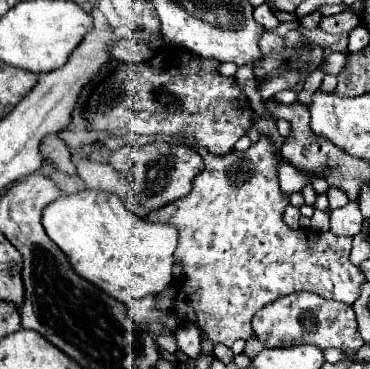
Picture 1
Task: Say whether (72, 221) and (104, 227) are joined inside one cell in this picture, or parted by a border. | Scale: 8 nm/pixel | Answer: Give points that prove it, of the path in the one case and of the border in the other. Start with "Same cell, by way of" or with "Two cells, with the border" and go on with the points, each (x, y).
Same cell, by way of (88, 229)

